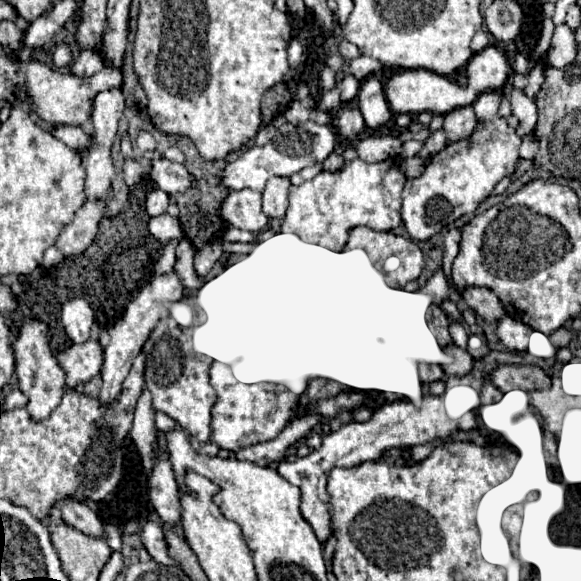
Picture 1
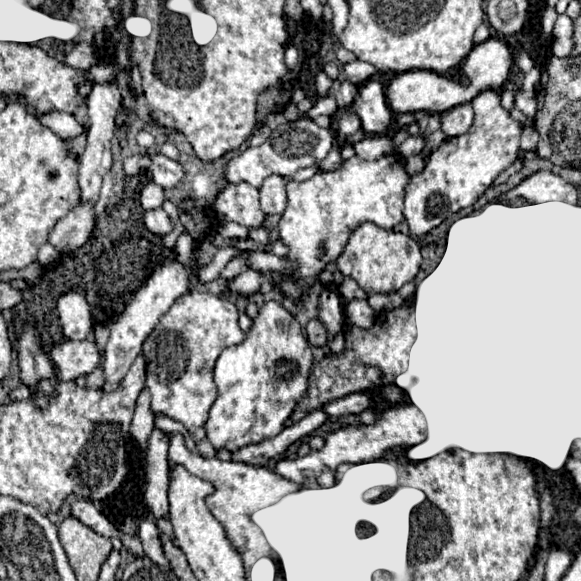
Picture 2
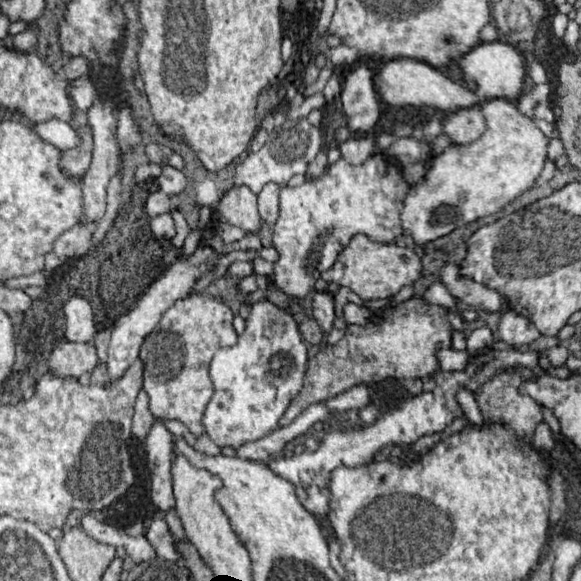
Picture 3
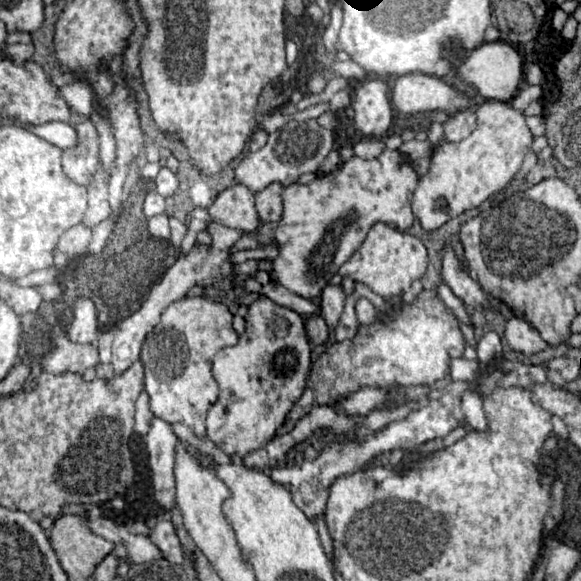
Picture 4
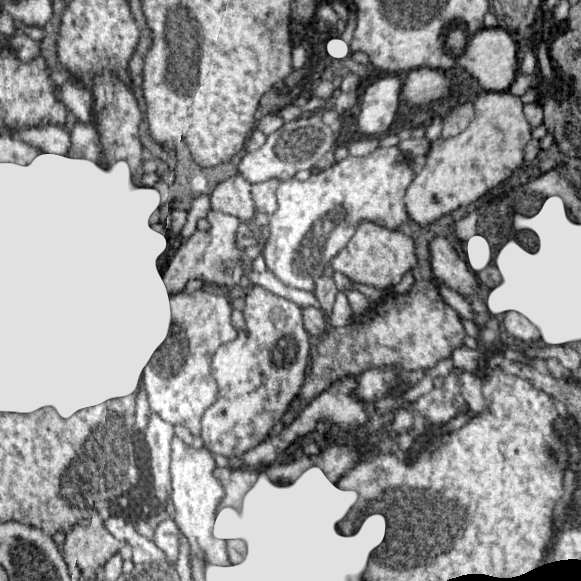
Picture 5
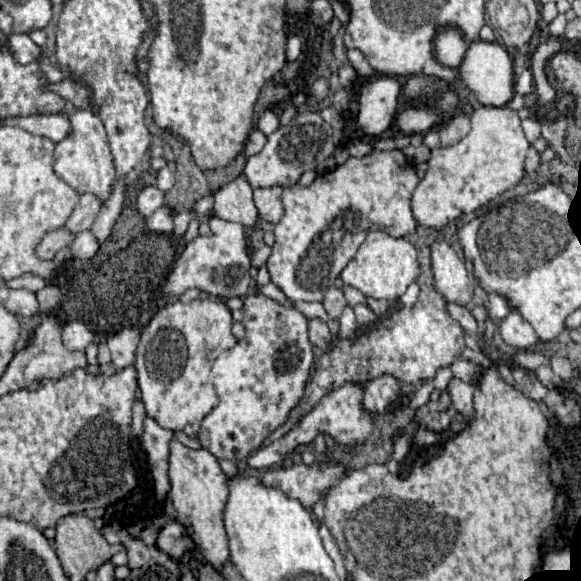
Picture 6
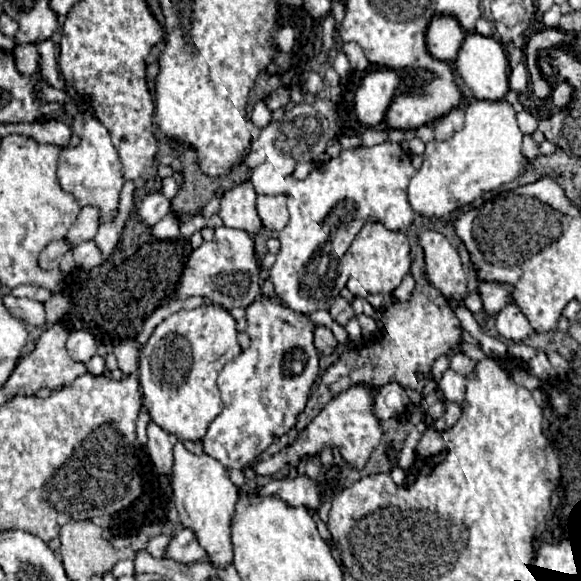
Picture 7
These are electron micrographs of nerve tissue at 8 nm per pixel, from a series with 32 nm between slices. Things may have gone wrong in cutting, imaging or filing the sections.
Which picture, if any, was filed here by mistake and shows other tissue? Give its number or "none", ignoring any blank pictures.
none

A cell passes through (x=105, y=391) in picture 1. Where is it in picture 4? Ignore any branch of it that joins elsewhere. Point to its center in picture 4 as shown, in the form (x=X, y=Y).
(x=206, y=265)

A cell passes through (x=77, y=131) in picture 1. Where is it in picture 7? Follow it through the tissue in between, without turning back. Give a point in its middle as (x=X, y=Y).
(x=58, y=133)

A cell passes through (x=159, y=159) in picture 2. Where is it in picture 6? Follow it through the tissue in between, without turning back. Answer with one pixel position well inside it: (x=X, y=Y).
(x=166, y=180)

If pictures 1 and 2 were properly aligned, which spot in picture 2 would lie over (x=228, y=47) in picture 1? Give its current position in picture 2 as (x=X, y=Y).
(x=224, y=46)

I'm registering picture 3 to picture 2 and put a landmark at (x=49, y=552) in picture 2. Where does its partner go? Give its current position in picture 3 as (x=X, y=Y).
(x=49, y=566)

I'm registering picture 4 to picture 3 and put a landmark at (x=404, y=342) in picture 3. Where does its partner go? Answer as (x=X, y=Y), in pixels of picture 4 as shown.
(x=413, y=345)

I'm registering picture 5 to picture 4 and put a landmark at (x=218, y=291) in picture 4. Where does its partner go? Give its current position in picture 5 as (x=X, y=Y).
(x=219, y=281)

